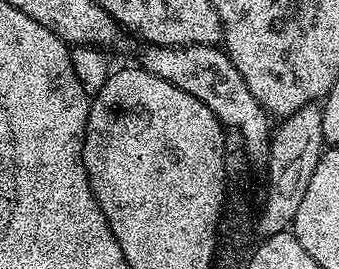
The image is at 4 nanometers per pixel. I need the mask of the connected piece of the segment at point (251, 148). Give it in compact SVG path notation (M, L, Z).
M151 46L141 47L136 58L137 65L143 70L151 70L156 76L168 80L168 84L176 84L176 88L184 88L188 96L196 96L200 104L208 104L212 112L219 118L223 127L238 130L243 137L244 152L251 167L265 167L270 158L270 139L272 137L272 118L252 96L248 84L244 84L244 76L236 72L236 64L227 56L225 49L218 46Z

